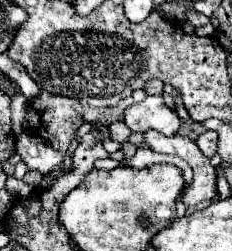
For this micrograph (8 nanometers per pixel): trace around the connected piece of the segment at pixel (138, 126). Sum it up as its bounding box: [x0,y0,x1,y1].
[124,97,182,135]

